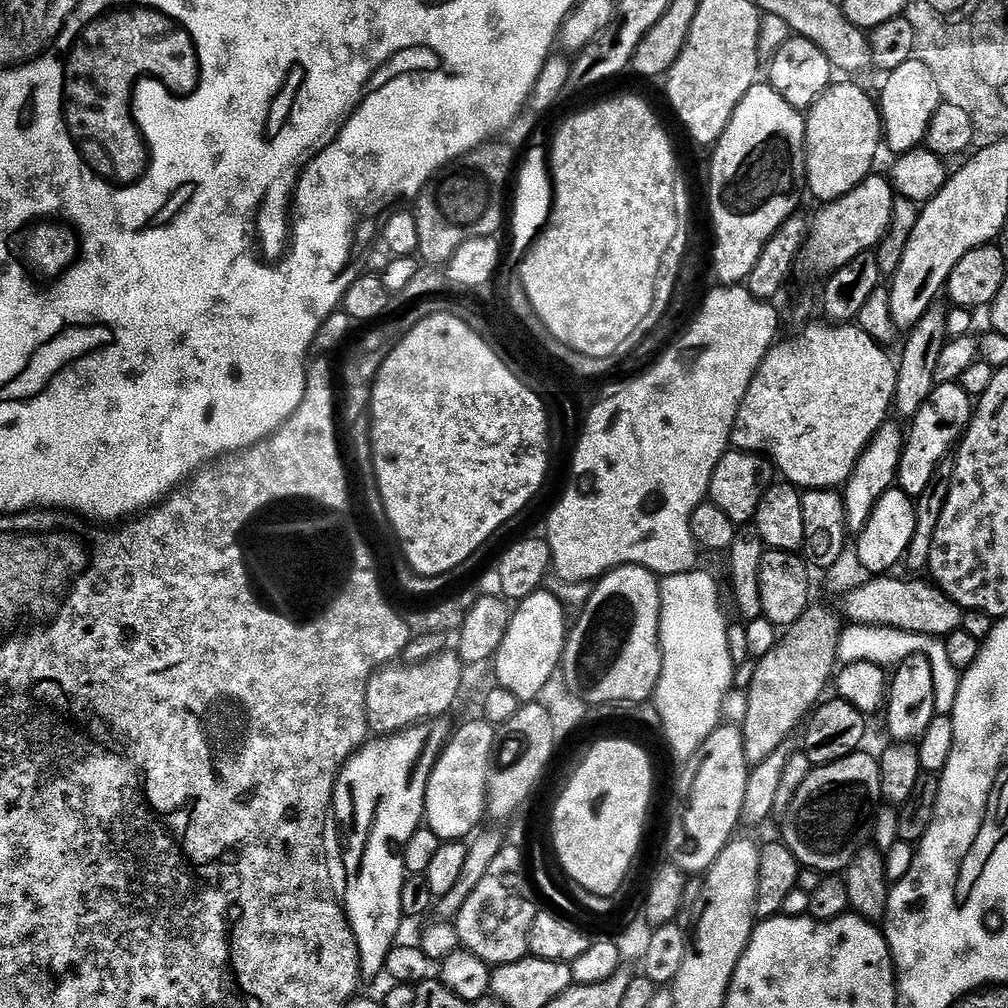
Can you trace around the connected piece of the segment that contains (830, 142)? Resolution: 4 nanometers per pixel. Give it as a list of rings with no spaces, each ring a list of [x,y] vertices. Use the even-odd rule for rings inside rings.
[[[837,83],[834,88],[837,104],[829,112],[820,112],[810,128],[810,152],[816,155],[816,165],[811,165],[808,182],[811,191],[828,188],[829,197],[839,198],[860,187],[873,175],[880,144],[885,143],[884,122],[875,99],[852,84]]]

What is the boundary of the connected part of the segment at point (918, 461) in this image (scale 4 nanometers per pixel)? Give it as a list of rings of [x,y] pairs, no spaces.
[[[959,383],[936,384],[931,396],[915,413],[912,424],[912,433],[908,436],[908,442],[903,445],[900,456],[900,471],[898,473],[898,486],[913,498],[919,498],[932,484],[936,476],[936,467],[949,456],[959,445],[966,429],[974,419],[973,397],[966,394]]]

